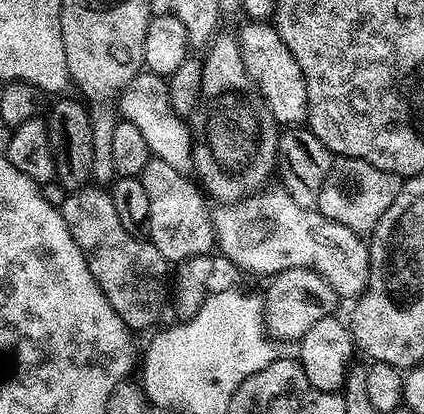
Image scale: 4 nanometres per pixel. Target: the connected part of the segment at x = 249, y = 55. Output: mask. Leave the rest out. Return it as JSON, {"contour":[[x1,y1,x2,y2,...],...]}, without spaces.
{"contour":[[250,22,240,33,242,55,248,76,260,88,268,108,272,108,272,116,278,121,279,127,298,128,306,122,308,108,308,88,302,79,300,64,296,64,296,56,284,44,273,25,263,22]]}

